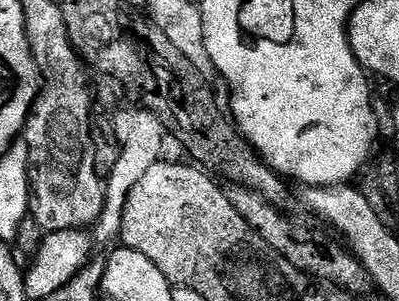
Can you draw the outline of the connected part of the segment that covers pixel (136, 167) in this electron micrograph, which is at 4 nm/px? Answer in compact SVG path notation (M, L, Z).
M142 107L134 108L128 113L114 114L113 117L115 134L123 150L117 159L117 167L113 167L110 177L106 178L103 210L93 226L93 232L99 241L111 241L119 237L129 191L133 191L133 187L137 187L139 180L148 173L149 167L153 167L164 156L163 140L168 140L169 137L167 126L151 110Z

